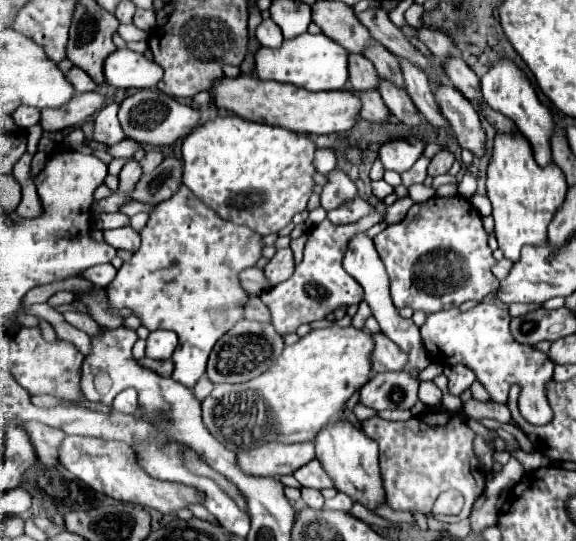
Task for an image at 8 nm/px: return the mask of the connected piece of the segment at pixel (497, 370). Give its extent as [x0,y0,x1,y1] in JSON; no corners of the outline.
[421,301,555,425]

